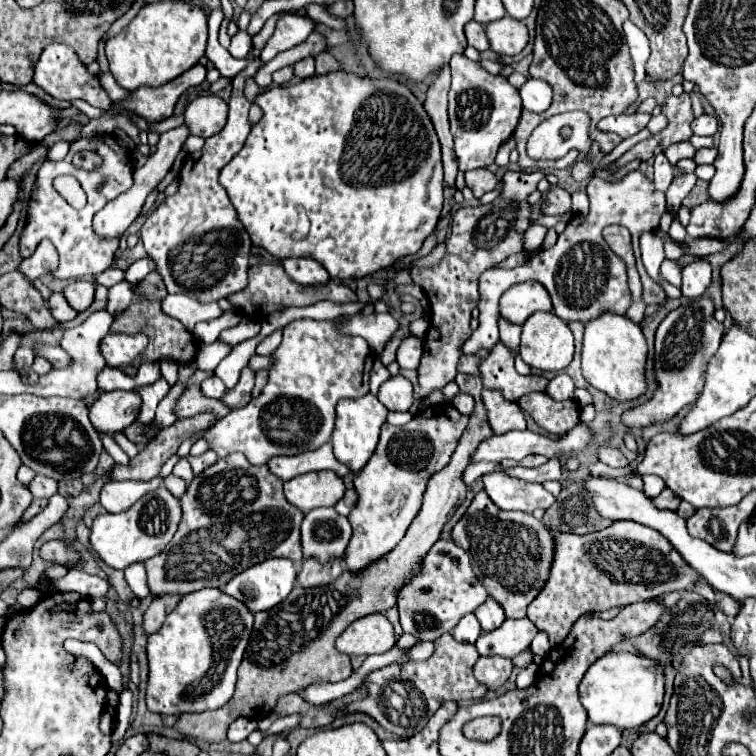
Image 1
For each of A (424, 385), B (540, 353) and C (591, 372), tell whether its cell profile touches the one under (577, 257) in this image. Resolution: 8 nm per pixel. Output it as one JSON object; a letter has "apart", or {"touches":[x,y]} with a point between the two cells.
{"A":{"touches":[478,284]},"B":{"touches":[559,317]},"C":{"touches":[605,311]}}

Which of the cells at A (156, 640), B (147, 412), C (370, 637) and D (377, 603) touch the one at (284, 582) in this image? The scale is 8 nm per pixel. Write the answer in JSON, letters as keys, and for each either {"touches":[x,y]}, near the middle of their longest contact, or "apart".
{"A":{"touches":[238,600]},"B":"apart","C":"apart","D":{"touches":[277,603]}}

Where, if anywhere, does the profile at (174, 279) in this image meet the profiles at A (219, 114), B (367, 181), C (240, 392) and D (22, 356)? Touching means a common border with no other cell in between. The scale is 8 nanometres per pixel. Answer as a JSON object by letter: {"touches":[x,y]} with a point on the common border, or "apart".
{"A":{"touches":[225,123]},"B":{"touches":[227,191]},"C":"apart","D":"apart"}

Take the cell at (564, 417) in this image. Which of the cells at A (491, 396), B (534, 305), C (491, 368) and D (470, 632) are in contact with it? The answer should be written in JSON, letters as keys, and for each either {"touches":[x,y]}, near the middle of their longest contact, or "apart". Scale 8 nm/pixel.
{"A":{"touches":[519,406]},"B":"apart","C":{"touches":[530,392]},"D":"apart"}

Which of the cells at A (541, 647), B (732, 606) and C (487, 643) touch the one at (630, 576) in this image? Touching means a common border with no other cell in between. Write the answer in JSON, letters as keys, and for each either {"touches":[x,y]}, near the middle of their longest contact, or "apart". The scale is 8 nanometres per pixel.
{"A":{"touches":[547,637]},"B":{"touches":[715,596]},"C":{"touches":[532,622]}}

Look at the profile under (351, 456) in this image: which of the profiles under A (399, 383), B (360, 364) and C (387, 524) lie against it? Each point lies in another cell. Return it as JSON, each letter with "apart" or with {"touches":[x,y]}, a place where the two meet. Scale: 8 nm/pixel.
{"A":{"touches":[381,403]},"B":{"touches":[335,407]},"C":{"touches":[373,451]}}

